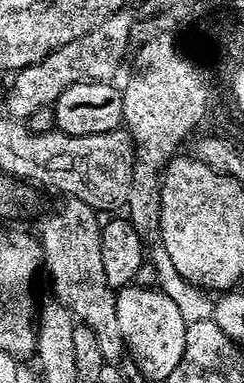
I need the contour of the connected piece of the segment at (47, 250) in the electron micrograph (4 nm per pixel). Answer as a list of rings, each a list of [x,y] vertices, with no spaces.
[[[75,198],[53,212],[43,223],[39,238],[47,271],[55,279],[58,302],[80,323],[95,333],[106,362],[113,363],[126,354],[126,343],[117,320],[116,290],[109,286],[104,274],[100,248],[101,219],[93,207]]]

